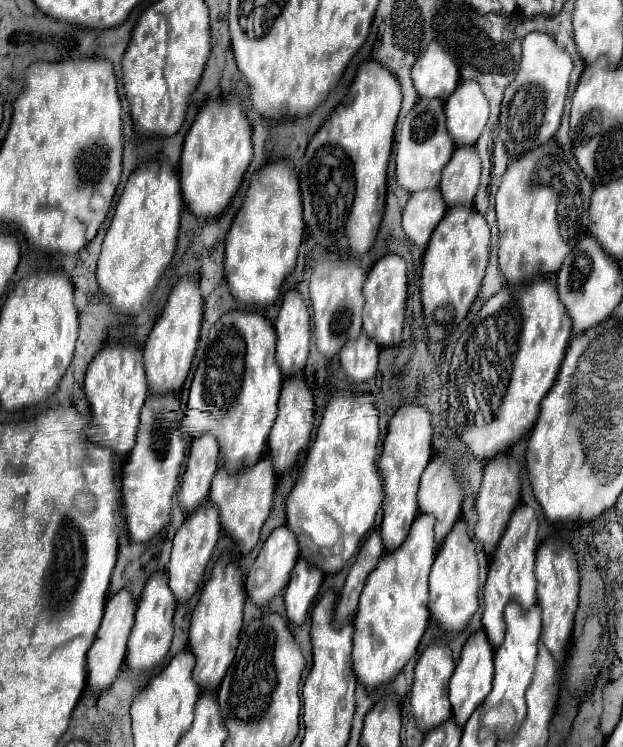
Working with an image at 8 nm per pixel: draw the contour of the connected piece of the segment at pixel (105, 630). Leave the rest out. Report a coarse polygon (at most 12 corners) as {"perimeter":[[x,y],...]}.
{"perimeter":[[129,588],[111,594],[87,652],[87,684],[117,678],[133,626]]}

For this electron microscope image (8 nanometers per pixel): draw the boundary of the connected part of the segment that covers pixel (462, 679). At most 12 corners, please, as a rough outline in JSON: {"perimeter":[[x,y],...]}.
{"perimeter":[[485,632],[465,642],[449,684],[463,728],[491,692],[493,646]]}

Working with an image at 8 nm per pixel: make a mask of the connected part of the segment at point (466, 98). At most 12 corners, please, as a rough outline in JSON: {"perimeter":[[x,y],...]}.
{"perimeter":[[461,82],[445,102],[457,146],[477,142],[489,116],[481,86]]}

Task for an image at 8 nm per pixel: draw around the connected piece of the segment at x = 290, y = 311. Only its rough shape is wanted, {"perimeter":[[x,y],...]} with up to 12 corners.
{"perimeter":[[297,290],[283,296],[277,364],[299,374],[309,354],[311,320]]}

